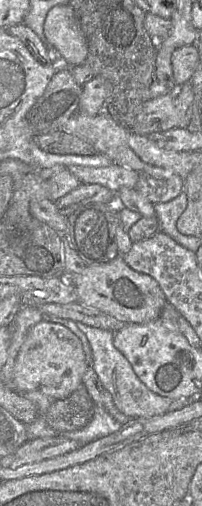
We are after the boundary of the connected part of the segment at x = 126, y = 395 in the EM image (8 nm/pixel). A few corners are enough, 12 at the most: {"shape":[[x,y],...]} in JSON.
{"shape":[[76,322],[92,369],[130,418],[169,411],[113,344],[115,332]]}

